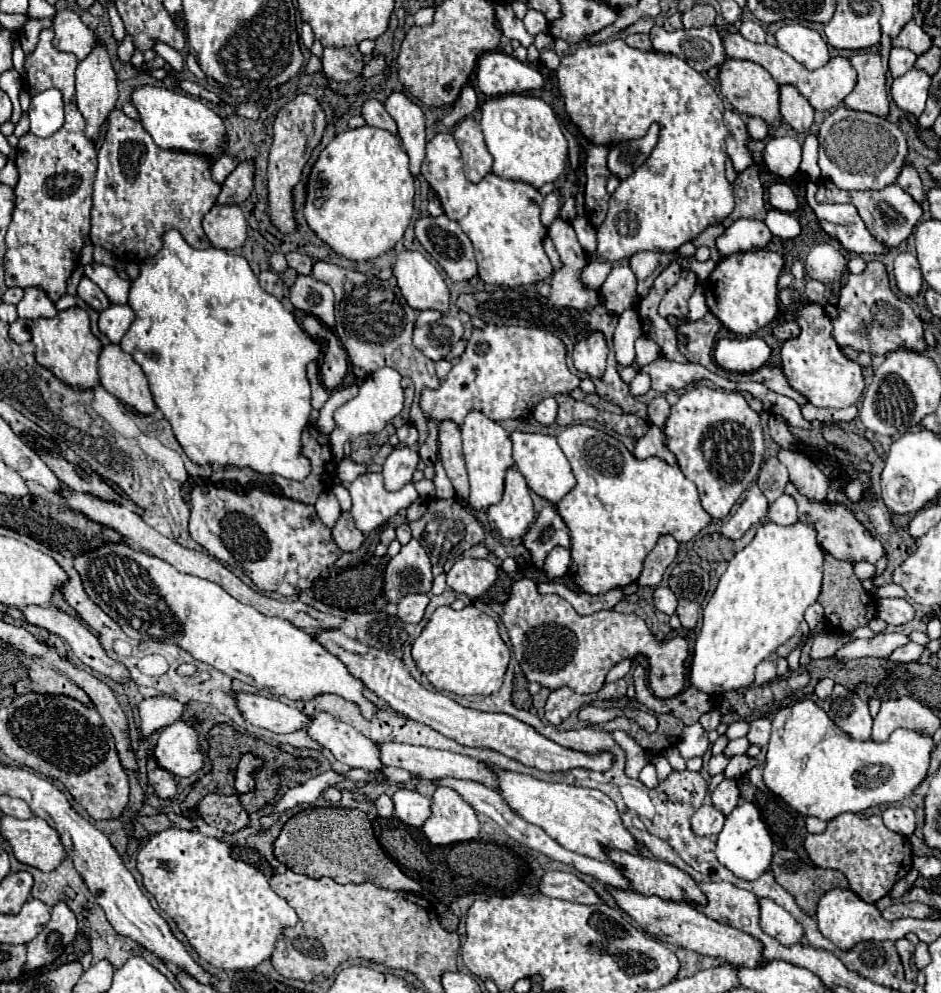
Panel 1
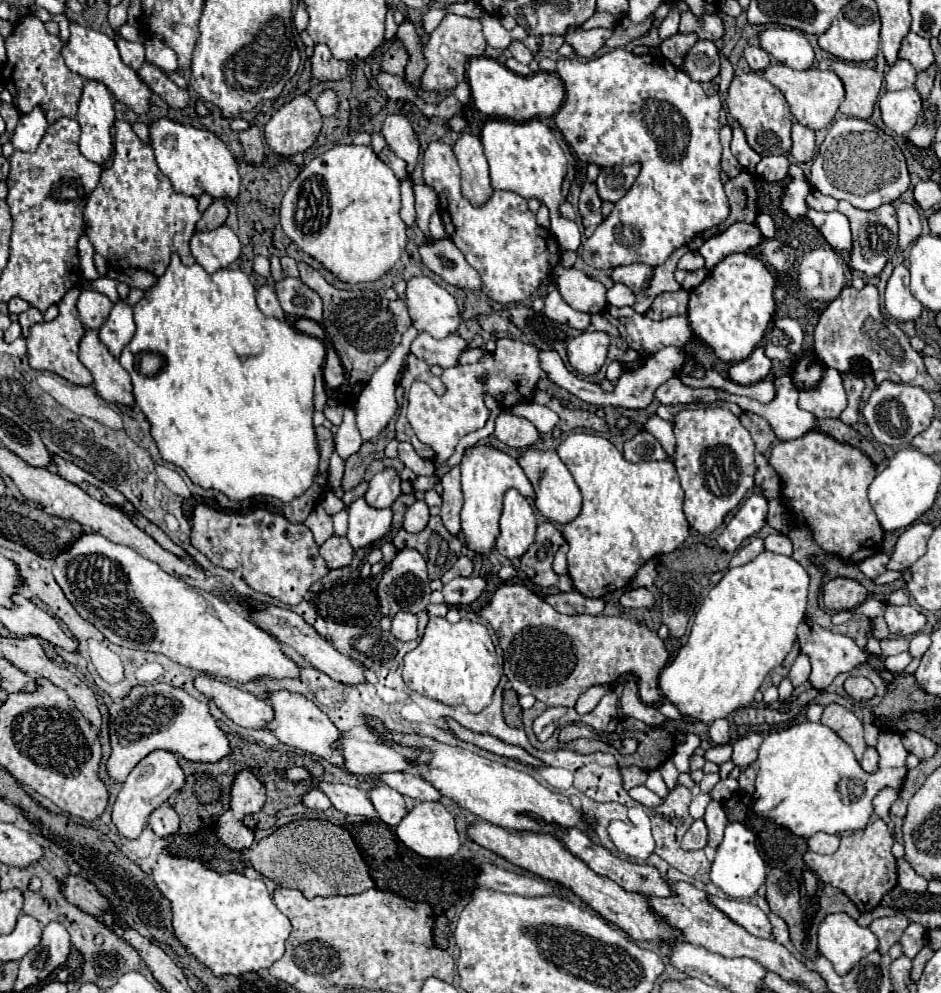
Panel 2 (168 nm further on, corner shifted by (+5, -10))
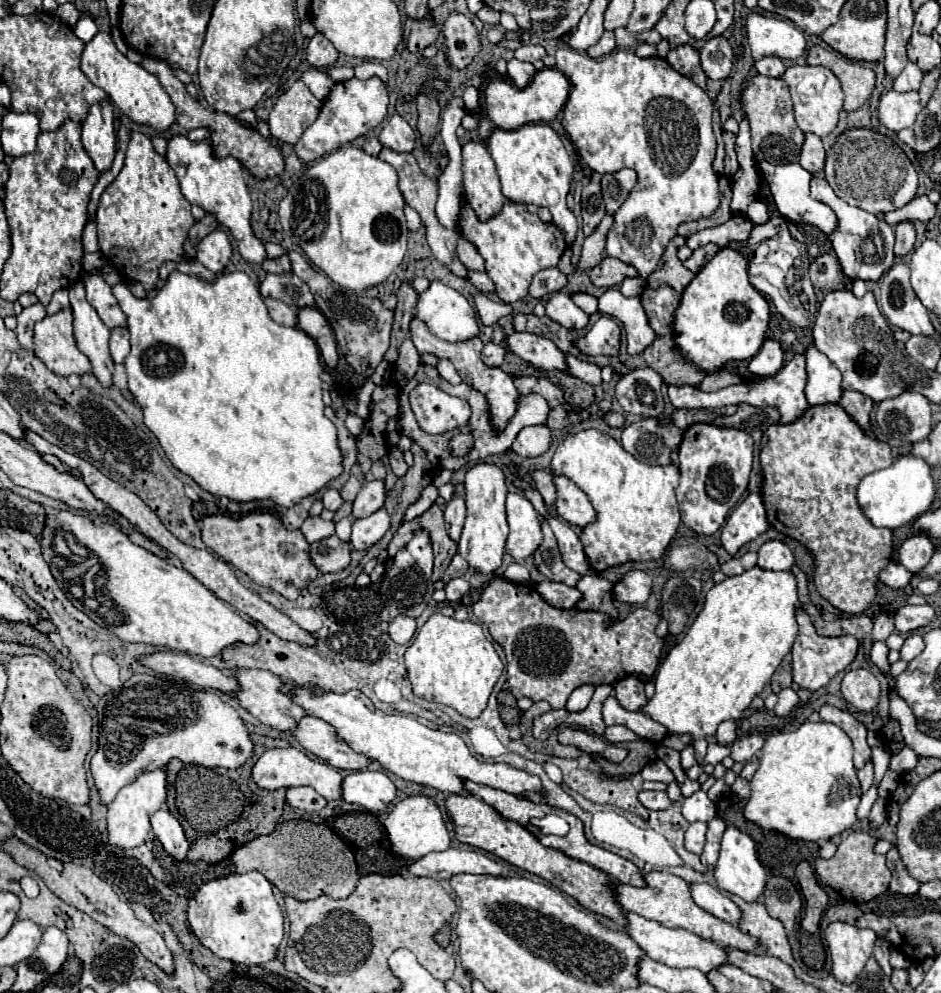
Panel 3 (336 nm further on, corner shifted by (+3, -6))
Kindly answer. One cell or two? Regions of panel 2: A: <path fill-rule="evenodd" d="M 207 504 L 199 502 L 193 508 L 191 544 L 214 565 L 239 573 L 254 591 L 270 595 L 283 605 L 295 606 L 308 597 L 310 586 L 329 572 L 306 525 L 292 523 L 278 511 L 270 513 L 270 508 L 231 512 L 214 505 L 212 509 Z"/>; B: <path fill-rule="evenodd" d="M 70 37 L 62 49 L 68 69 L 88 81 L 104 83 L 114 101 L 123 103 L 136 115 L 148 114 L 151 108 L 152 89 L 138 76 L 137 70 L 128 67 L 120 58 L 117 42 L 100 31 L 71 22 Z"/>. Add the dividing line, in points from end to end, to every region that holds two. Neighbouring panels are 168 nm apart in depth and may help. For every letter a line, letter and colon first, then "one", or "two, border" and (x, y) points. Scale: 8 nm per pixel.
A: one
B: one

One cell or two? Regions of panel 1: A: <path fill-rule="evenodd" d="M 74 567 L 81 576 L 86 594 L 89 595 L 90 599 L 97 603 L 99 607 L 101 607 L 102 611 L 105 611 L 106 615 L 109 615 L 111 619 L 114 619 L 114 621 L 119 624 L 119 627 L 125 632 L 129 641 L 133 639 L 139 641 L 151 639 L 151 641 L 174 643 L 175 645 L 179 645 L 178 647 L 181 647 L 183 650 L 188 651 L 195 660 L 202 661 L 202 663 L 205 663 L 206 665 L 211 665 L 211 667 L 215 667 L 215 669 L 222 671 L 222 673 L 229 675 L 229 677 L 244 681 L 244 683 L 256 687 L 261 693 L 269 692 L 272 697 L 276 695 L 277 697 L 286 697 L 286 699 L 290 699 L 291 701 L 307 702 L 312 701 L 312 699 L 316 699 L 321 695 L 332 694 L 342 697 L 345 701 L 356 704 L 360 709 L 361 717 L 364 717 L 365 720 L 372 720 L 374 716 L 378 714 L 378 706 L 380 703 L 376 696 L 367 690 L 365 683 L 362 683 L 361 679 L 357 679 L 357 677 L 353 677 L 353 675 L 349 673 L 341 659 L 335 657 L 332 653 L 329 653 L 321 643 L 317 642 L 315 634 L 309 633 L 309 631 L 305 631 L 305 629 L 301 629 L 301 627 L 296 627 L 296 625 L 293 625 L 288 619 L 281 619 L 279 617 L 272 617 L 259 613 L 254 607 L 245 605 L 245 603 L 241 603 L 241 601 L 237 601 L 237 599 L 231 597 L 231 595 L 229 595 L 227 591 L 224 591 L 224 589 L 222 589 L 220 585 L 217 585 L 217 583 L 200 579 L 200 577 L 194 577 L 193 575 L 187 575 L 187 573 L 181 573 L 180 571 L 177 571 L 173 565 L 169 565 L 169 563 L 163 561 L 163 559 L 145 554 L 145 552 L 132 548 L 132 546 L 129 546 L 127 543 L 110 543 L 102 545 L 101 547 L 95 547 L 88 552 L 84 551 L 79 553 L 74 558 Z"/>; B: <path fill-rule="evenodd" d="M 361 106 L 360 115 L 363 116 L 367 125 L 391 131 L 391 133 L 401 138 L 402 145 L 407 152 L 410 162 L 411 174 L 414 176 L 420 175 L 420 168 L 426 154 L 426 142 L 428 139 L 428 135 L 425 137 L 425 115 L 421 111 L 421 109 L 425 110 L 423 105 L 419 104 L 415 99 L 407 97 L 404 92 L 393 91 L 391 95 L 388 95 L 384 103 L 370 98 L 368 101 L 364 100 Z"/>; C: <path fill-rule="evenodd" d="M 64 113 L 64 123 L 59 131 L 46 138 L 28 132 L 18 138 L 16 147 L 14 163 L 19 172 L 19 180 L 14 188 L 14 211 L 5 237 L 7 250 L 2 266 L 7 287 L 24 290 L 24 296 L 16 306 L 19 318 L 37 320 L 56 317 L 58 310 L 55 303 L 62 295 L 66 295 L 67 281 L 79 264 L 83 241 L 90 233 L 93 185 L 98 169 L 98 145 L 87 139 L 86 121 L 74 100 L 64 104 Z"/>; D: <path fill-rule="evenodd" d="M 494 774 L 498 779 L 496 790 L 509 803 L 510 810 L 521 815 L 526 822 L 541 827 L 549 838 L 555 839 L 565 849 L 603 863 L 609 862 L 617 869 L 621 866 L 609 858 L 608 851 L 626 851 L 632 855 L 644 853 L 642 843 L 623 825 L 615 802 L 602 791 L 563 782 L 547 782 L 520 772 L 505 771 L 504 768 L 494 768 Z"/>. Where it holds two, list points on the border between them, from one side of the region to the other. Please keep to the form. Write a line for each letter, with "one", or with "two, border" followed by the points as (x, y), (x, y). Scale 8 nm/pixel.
A: one
B: two, border (384, 103), (384, 108), (394, 121), (398, 134)
C: two, border (24, 290), (28, 286), (38, 286), (45, 291), (46, 295), (54, 303)
D: one

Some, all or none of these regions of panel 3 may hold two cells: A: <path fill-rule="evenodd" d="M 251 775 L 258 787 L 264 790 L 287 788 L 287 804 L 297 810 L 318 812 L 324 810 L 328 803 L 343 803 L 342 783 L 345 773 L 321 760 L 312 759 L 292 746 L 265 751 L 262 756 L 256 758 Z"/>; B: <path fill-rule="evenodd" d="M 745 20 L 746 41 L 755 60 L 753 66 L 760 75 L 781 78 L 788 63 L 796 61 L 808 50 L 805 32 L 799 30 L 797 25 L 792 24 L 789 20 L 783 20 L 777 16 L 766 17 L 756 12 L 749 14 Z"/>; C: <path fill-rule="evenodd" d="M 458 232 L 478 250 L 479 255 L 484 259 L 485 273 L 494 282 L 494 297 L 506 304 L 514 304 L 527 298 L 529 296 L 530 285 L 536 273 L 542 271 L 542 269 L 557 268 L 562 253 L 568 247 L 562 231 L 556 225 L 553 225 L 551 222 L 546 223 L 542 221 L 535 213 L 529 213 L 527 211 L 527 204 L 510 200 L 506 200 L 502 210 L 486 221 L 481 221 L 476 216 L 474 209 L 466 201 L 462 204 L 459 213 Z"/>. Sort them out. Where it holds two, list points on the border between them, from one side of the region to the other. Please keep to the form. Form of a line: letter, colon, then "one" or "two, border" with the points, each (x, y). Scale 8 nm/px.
A: two, border (287, 788), (290, 786), (307, 785), (321, 794), (328, 802)
B: two, border (755, 60), (762, 56), (775, 55), (787, 63)
C: one

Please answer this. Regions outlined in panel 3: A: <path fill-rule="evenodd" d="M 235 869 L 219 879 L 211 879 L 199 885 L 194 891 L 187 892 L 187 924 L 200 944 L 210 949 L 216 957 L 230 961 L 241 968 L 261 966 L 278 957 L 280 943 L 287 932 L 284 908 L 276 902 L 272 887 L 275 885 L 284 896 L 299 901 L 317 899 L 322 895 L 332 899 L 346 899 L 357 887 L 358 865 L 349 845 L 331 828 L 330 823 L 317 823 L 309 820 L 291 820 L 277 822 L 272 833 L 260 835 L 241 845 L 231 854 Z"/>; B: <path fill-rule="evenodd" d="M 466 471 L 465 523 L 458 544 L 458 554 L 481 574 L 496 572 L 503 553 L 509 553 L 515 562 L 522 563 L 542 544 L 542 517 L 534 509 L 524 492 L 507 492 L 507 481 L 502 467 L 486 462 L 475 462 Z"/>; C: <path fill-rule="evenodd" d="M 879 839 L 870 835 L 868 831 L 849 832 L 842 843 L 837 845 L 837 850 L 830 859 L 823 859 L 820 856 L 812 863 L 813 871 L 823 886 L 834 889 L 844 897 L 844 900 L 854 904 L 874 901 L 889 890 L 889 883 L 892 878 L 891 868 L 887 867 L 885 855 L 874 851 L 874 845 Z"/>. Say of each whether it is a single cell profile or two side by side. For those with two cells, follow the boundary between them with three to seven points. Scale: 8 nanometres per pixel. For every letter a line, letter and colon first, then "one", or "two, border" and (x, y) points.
A: two, border (233, 872), (241, 873), (258, 870), (273, 884)
B: two, border (507, 492), (504, 503), (508, 526), (508, 534), (504, 543), (505, 551)
C: one

